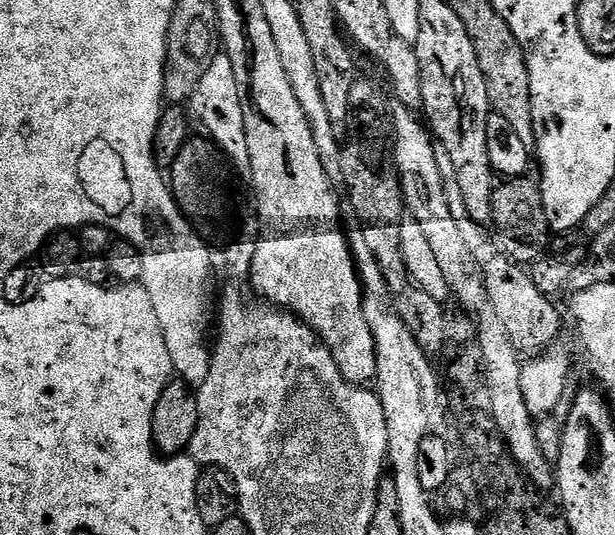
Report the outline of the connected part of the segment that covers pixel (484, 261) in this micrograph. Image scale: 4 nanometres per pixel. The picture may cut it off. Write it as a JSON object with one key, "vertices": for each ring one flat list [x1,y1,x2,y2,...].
{"vertices":[[440,145,435,146,435,161,445,182,451,217,459,221,459,234,463,237,471,257,475,257,475,265,479,265,483,273,489,300,499,321,503,321,503,329,507,329,510,343,522,356,532,357,541,354,560,340,557,338,561,335,561,315,553,304,556,302,550,296,539,293,532,274,527,273,524,266,514,263,501,250,500,242,495,241,494,236,482,224,469,219,467,205,463,205,463,193,459,193,459,181,455,181,455,165,451,165,451,157]]}

